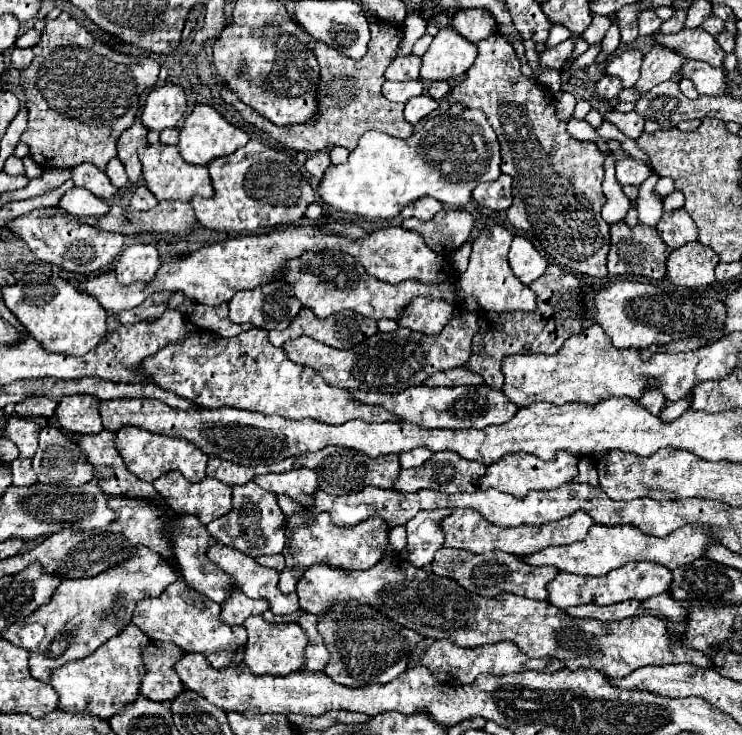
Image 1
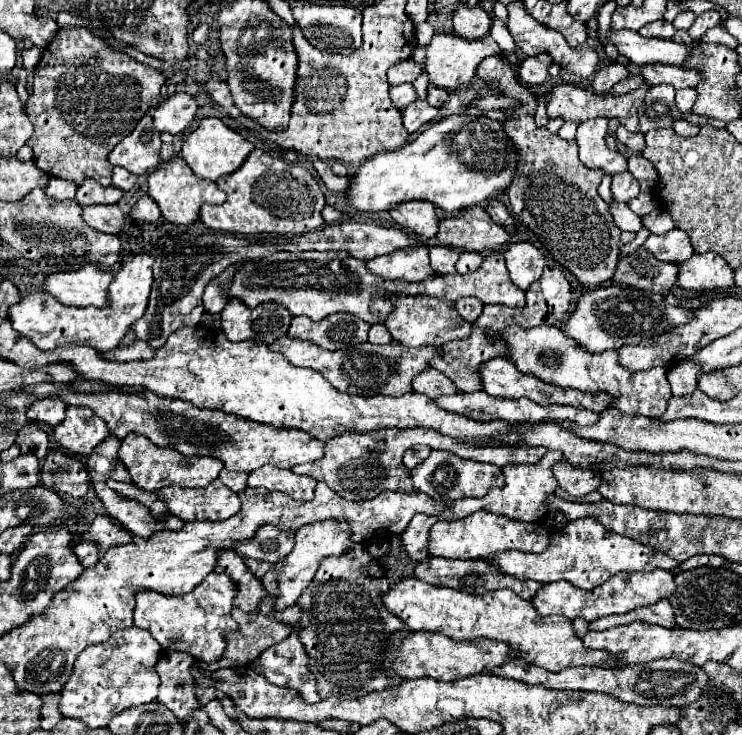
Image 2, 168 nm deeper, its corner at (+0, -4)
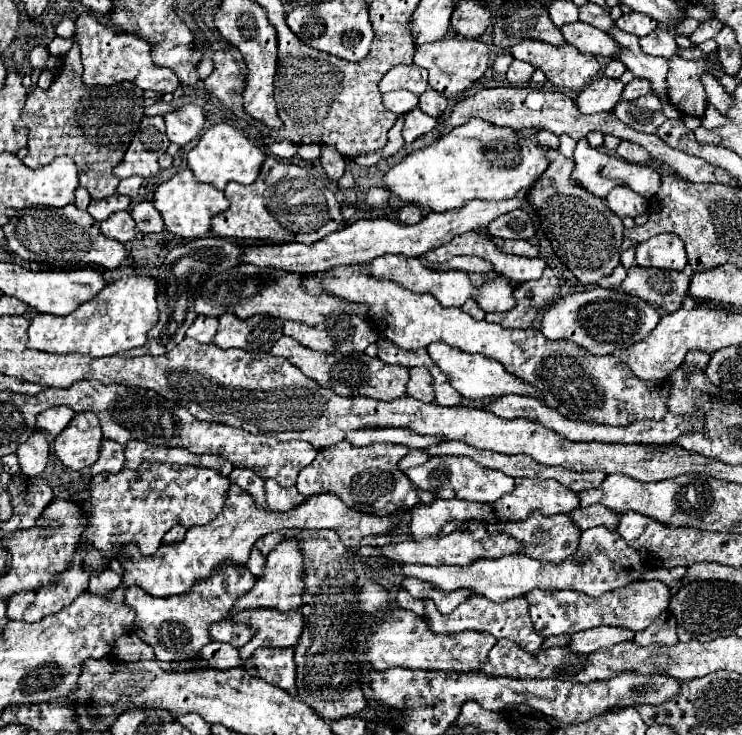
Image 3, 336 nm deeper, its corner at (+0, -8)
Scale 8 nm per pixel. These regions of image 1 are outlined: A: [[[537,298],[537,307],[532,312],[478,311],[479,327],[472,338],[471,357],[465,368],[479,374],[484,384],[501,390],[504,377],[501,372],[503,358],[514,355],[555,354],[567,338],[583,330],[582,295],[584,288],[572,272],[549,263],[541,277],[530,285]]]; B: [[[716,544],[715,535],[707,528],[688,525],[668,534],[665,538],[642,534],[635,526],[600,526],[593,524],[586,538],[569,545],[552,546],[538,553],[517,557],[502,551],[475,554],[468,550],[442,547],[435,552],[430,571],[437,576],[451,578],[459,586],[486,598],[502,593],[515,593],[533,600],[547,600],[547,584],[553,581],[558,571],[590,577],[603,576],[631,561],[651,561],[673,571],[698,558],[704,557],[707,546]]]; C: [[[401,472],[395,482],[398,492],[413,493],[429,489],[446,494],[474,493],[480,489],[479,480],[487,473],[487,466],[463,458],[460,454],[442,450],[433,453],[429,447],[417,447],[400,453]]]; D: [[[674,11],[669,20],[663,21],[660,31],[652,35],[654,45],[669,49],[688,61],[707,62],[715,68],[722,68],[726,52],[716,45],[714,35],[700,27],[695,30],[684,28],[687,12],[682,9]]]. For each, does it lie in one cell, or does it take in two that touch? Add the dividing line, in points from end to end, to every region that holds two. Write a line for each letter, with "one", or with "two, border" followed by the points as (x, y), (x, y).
A: one
B: two, border (520, 557), (523, 562), (530, 565), (552, 565), (558, 570)
C: two, border (433, 453), (423, 464), (402, 469)
D: two, border (683, 26), (678, 31), (670, 33), (659, 31)

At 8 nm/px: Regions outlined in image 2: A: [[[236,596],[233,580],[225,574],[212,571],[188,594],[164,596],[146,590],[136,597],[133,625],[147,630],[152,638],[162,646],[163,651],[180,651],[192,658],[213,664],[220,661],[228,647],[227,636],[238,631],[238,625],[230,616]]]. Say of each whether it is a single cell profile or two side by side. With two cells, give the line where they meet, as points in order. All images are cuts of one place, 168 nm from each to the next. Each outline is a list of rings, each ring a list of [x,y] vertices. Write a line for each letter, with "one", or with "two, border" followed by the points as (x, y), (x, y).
A: one

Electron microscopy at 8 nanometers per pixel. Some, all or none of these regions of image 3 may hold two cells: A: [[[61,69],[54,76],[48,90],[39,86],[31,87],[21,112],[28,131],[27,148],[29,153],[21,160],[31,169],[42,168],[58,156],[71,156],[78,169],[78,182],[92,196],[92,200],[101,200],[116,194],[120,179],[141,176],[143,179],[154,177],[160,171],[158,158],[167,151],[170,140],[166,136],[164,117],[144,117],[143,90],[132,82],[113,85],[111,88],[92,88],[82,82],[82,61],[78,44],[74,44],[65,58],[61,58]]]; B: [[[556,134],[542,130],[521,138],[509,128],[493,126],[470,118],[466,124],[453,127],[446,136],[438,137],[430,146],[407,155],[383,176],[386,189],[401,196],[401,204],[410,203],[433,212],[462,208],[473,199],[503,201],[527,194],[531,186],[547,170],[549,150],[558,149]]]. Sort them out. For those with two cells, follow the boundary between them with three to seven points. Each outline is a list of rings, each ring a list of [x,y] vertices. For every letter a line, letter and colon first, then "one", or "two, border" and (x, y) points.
A: two, border (144, 117), (139, 122), (122, 159), (113, 169), (113, 173), (120, 178)
B: one

